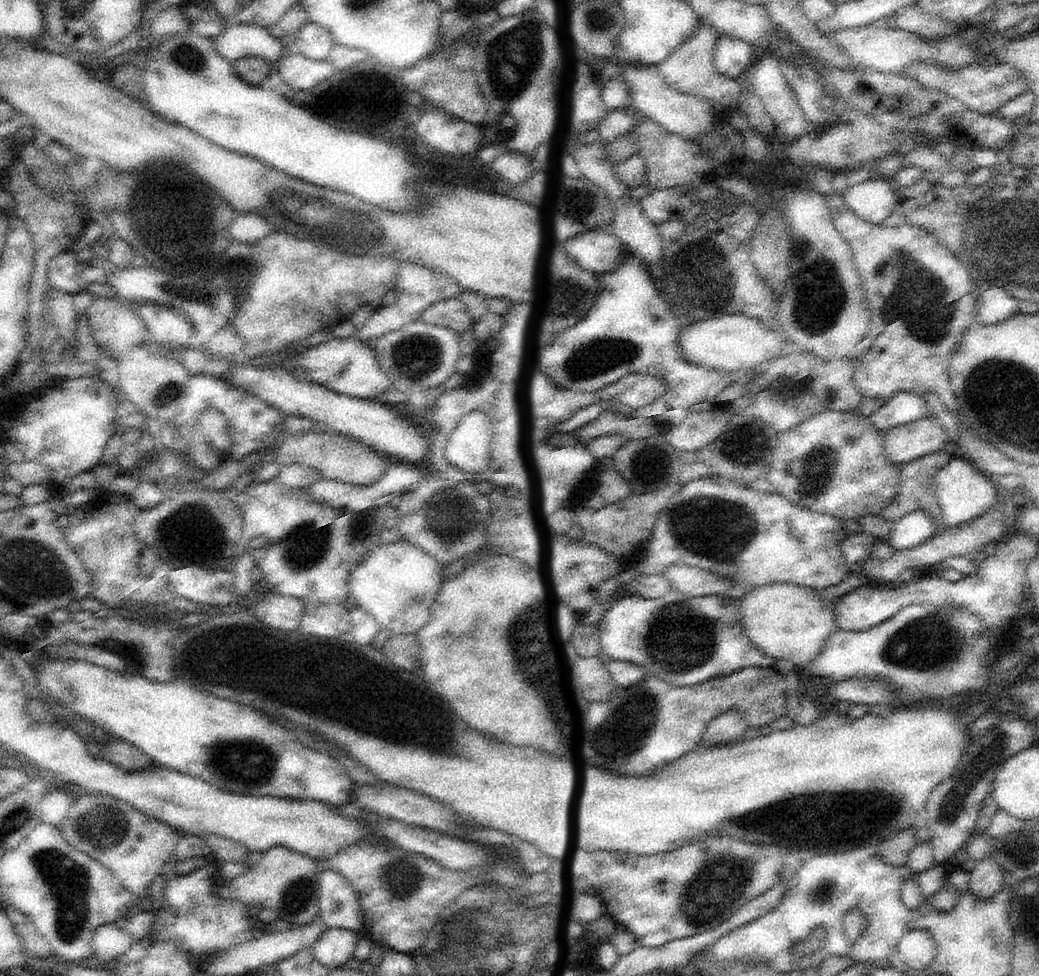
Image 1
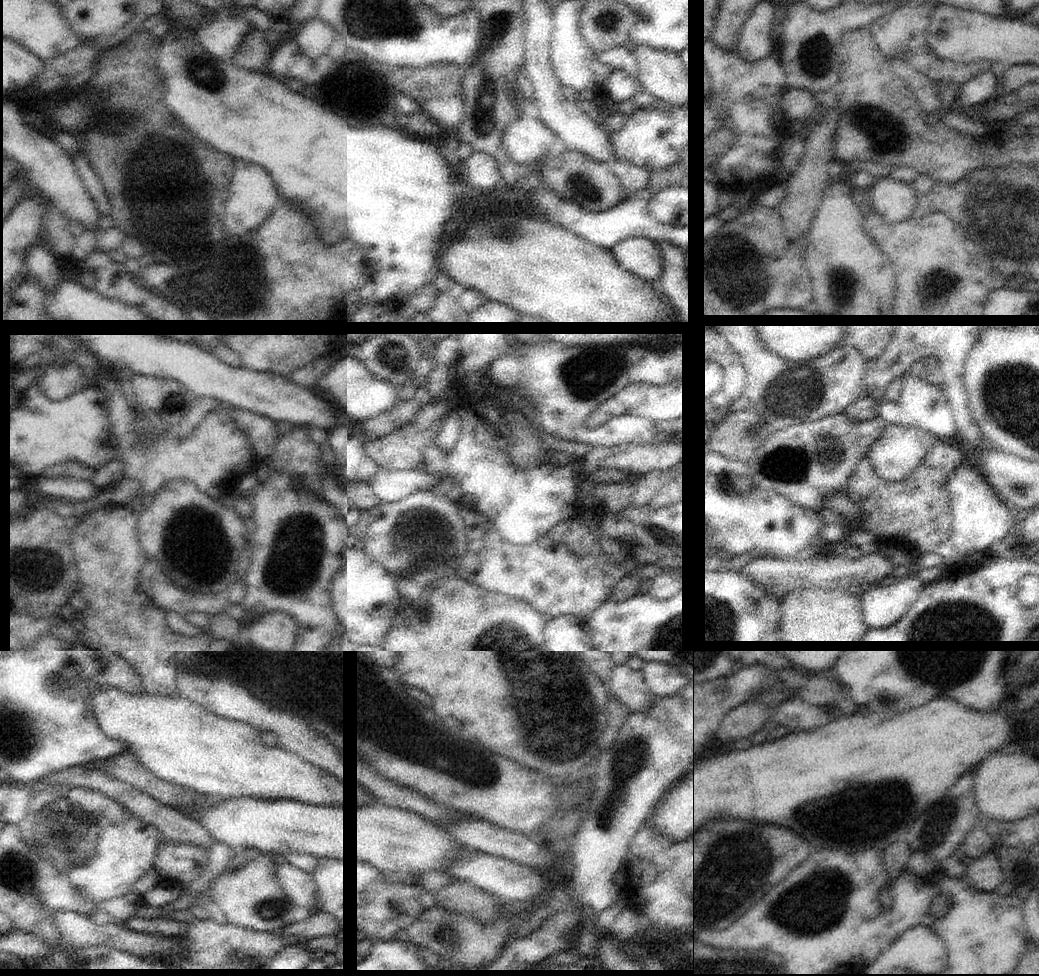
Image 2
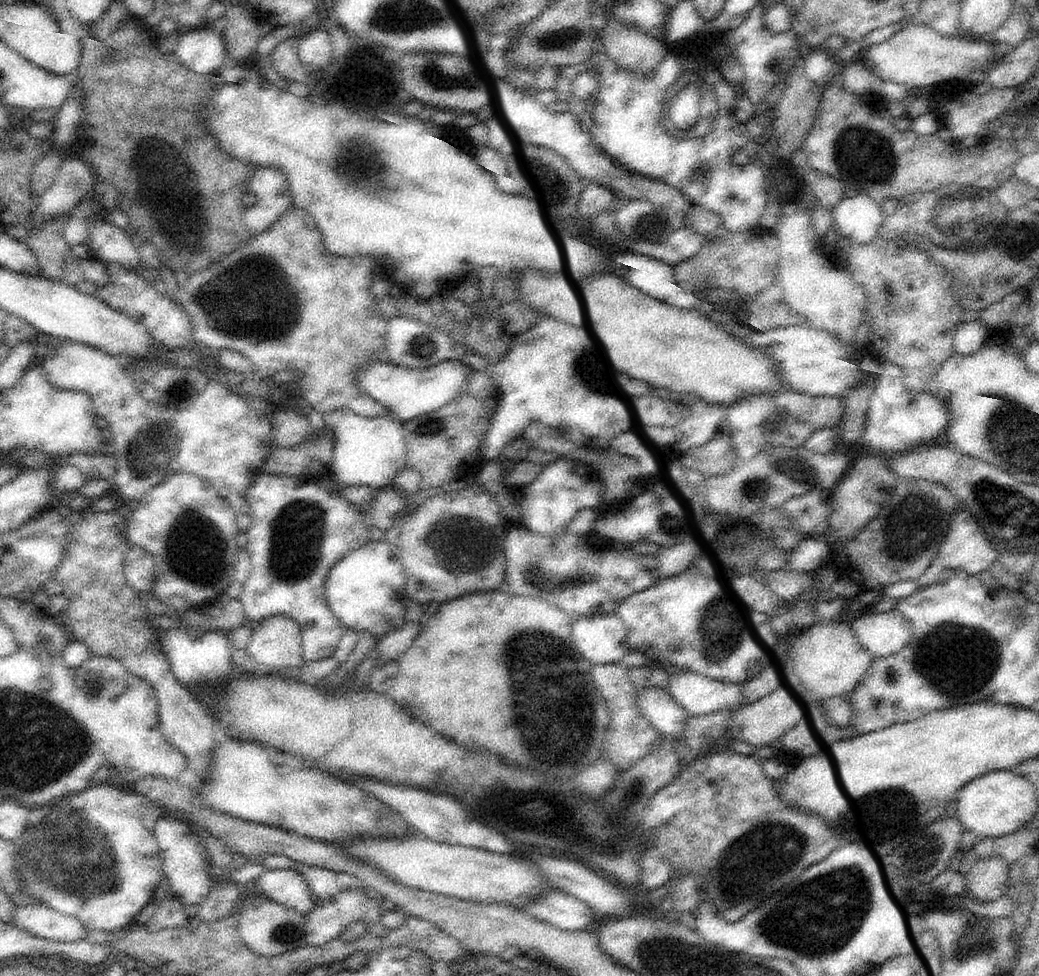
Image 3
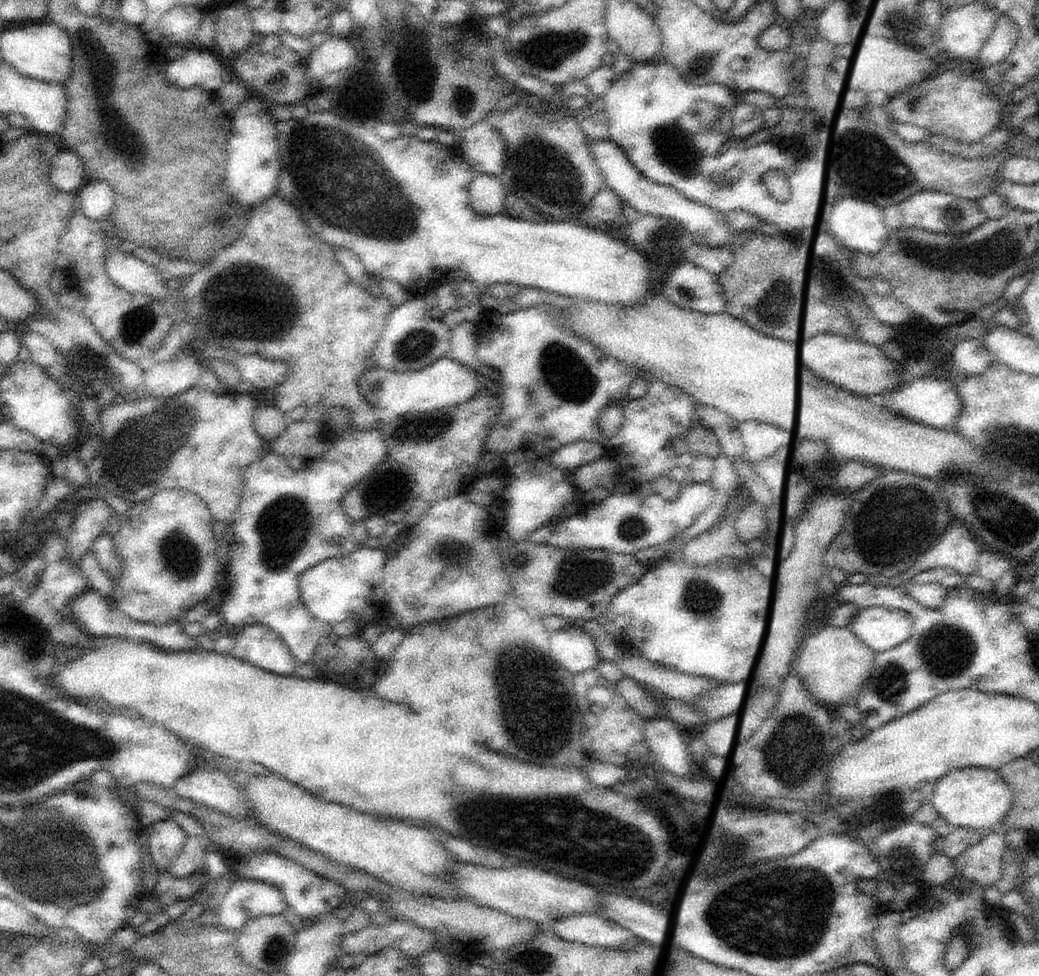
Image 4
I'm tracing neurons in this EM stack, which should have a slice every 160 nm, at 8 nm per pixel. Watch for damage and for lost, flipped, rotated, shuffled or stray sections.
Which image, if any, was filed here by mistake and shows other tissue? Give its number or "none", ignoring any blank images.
none

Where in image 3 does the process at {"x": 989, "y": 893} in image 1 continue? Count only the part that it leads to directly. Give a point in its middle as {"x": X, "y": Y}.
{"x": 988, "y": 879}

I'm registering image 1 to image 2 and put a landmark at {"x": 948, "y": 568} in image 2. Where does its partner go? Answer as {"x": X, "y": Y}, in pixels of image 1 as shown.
{"x": 939, "y": 575}

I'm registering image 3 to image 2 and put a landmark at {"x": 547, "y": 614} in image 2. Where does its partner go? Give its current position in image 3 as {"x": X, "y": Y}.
{"x": 579, "y": 604}

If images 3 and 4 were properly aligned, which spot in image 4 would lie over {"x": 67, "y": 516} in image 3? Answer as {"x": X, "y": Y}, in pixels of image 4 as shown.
{"x": 56, "y": 514}

